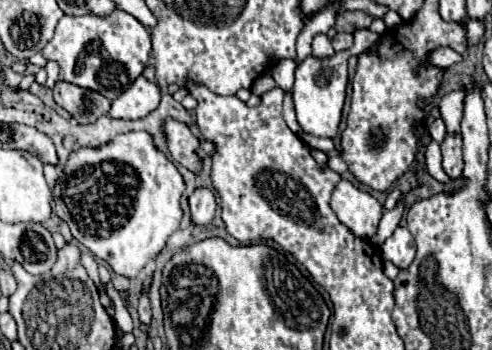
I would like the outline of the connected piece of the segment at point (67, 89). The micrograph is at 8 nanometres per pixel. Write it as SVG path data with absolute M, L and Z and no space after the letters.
M57 80L53 88L53 98L59 106L69 110L69 114L79 124L95 122L99 116L107 114L111 108L111 102L99 92L93 92L93 90L63 82L63 80Z

